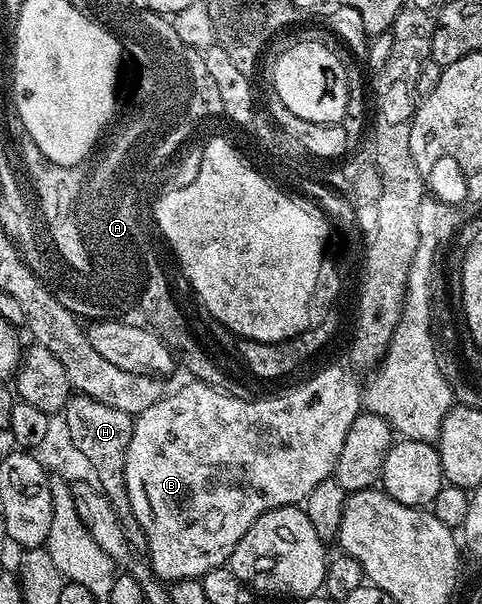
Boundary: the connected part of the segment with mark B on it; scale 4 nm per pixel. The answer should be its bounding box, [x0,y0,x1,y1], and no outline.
[125,368,361,582]

